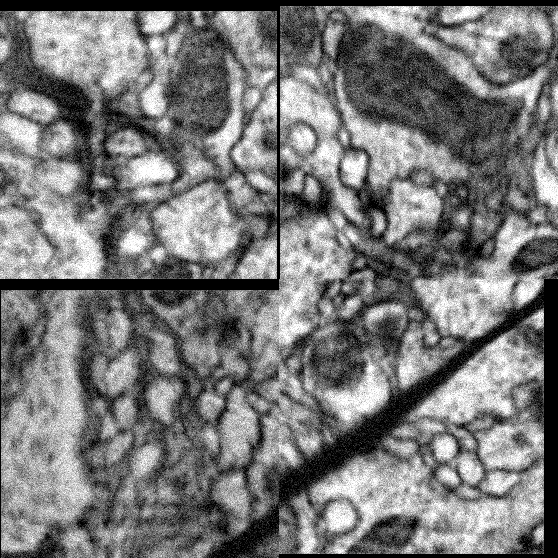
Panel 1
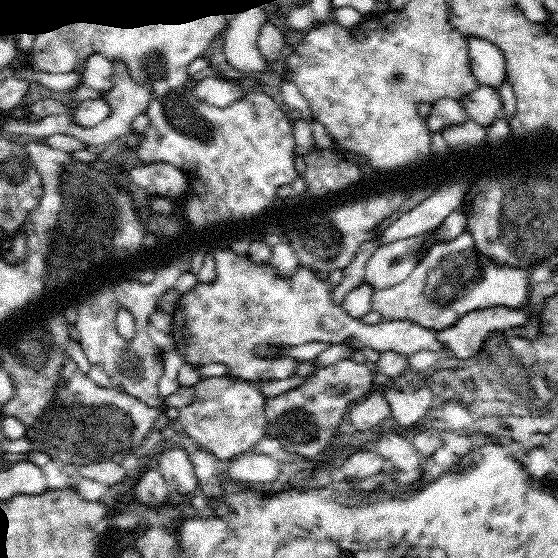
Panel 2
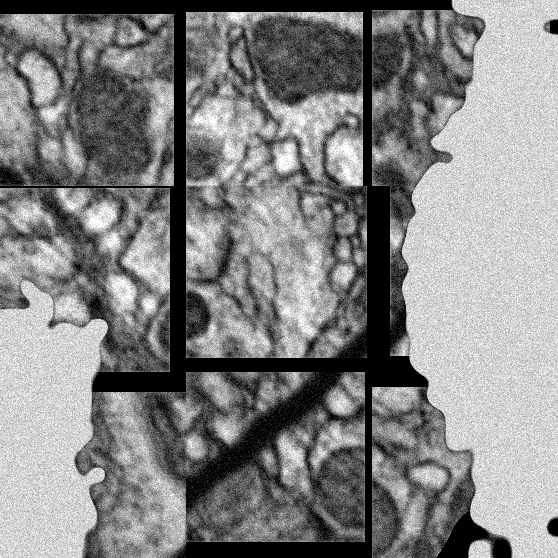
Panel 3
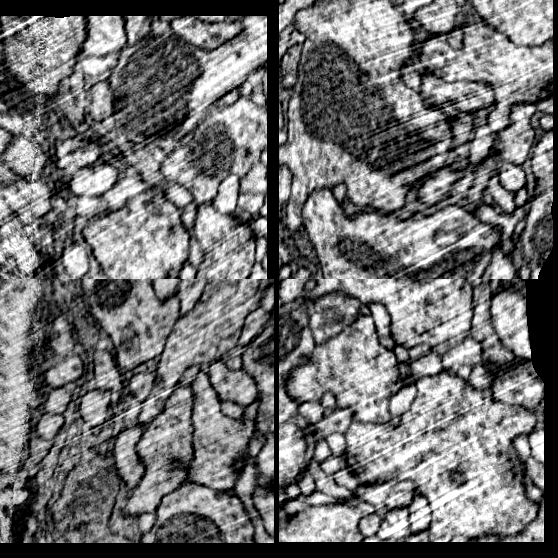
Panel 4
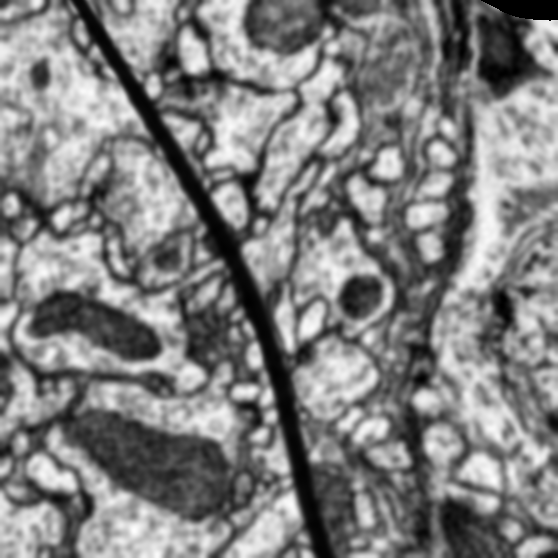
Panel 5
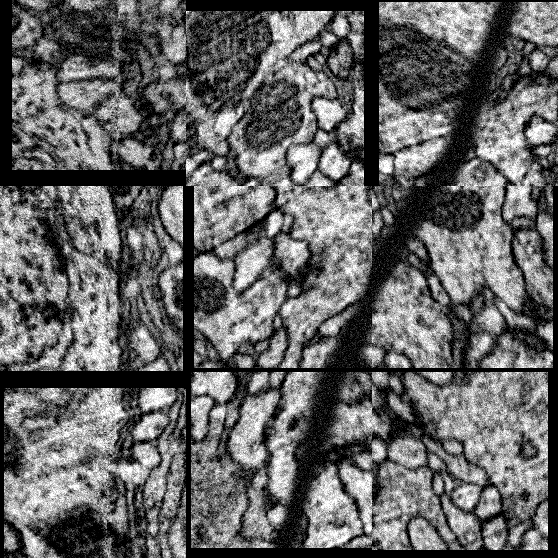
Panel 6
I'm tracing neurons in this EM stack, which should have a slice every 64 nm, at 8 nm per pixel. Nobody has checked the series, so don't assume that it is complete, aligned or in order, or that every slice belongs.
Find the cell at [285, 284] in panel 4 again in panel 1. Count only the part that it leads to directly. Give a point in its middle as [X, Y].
[349, 308]

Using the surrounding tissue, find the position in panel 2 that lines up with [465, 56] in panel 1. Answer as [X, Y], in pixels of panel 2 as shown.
[30, 220]

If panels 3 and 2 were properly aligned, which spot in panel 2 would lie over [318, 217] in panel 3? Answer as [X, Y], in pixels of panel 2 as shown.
[226, 268]

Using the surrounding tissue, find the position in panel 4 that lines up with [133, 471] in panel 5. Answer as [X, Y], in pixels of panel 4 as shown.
[373, 104]

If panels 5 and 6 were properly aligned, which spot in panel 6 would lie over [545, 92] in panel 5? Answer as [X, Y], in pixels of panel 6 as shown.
[28, 509]

